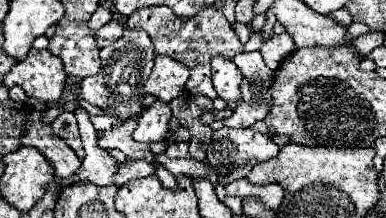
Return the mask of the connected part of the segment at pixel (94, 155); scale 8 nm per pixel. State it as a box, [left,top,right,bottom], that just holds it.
[74,107,120,185]

